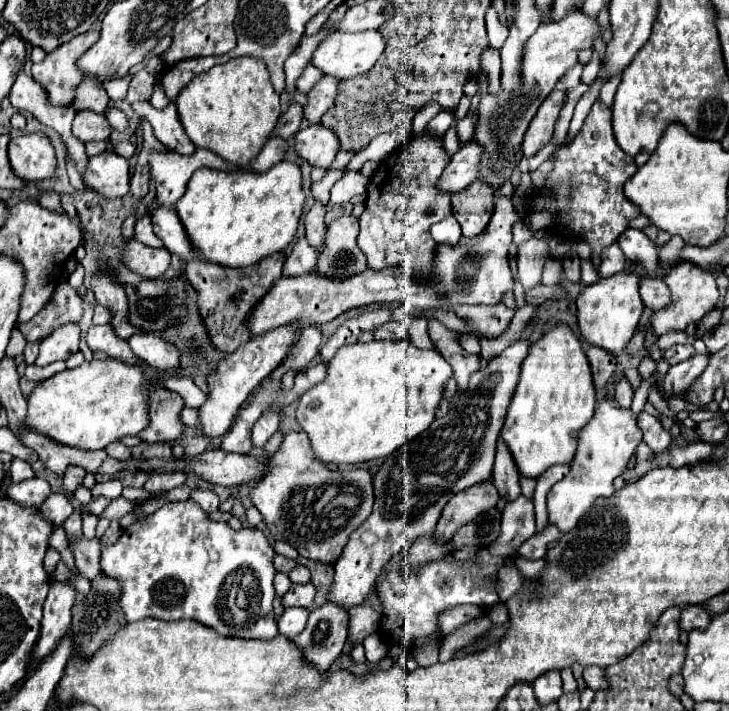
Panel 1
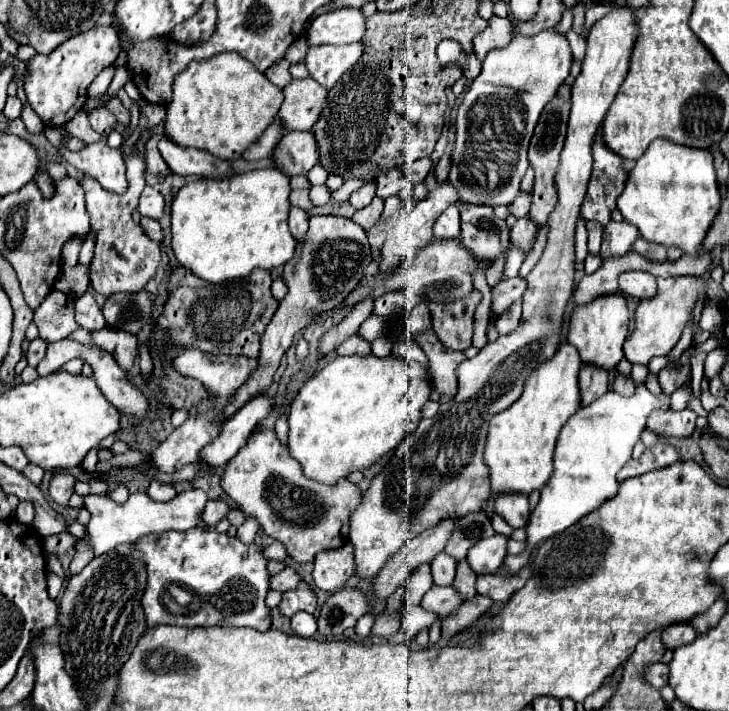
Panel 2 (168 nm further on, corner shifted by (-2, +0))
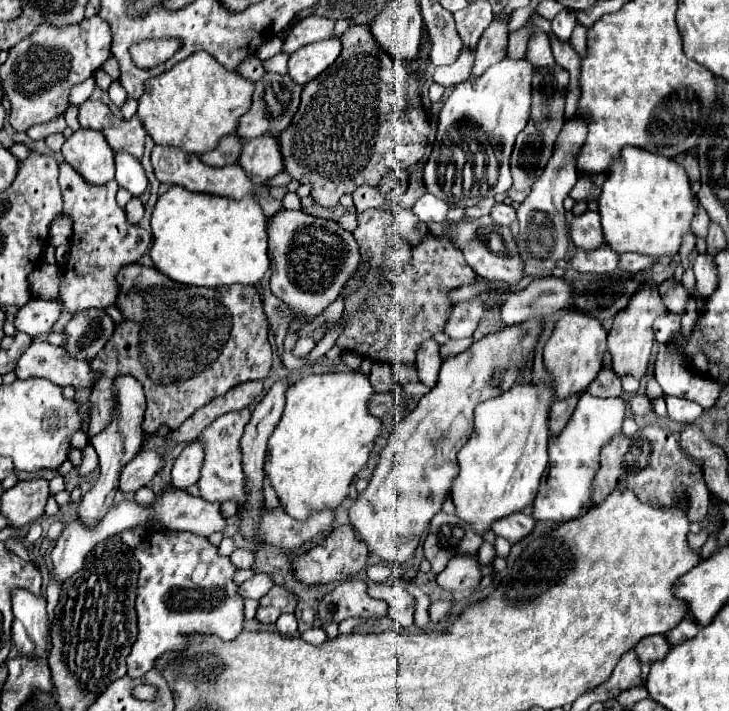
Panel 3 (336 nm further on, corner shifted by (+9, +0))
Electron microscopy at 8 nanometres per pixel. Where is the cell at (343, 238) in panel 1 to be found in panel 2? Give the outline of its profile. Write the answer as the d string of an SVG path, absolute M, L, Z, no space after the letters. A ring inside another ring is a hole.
M310 216L308 224L310 228L300 246L300 256L294 266L294 276L286 280L288 294L282 300L282 304L278 304L278 310L262 336L260 368L256 368L256 376L252 376L252 380L248 380L248 384L244 384L240 392L236 392L236 400L232 402L232 408L228 408L228 416L238 412L238 408L244 406L248 400L266 394L266 390L272 384L274 372L280 366L280 358L290 348L294 334L298 330L304 330L308 324L312 324L326 312L338 308L344 302L344 298L358 286L364 268L372 262L366 232L350 218Z

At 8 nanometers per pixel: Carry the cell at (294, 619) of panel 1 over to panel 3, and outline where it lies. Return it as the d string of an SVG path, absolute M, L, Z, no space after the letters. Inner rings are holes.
M281 614L279 620L275 622L275 626L281 634L293 636L297 632L297 618L295 618L295 614Z

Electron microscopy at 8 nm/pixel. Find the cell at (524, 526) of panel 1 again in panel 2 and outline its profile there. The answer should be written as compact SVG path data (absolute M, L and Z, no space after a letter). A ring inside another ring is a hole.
M494 534L492 538L484 538L476 542L466 556L466 562L470 564L472 572L476 574L494 574L506 556L506 536Z

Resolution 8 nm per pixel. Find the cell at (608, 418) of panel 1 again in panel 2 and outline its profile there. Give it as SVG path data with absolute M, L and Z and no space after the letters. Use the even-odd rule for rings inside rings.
M638 386L636 394L630 398L616 392L606 392L604 396L600 396L600 400L594 400L590 406L580 408L580 412L576 412L576 416L572 416L572 420L564 424L554 454L554 476L542 488L540 502L526 526L528 548L522 554L506 556L504 560L504 566L512 574L516 574L530 562L530 548L558 532L564 532L574 522L588 516L606 500L616 496L616 474L632 456L632 448L640 440L640 434L646 428L646 418L654 408L670 408L670 396L654 396L646 386Z

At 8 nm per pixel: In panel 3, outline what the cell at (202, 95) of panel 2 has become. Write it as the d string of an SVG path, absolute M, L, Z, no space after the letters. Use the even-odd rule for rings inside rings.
M195 52L189 58L177 62L171 70L145 82L145 94L139 100L137 114L155 144L175 146L187 154L201 156L201 154L213 150L221 138L225 138L237 130L241 116L245 112L249 112L249 108L251 108L253 92L255 92L255 84L251 80L243 78L237 72L229 72L223 64L213 60L213 56L209 56L207 52Z

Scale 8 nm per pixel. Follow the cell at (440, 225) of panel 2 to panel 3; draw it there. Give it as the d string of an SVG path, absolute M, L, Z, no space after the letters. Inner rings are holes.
M423 194L415 204L413 204L413 212L425 222L445 222L445 216L449 212L449 204L445 204L443 200L435 198L433 194Z

